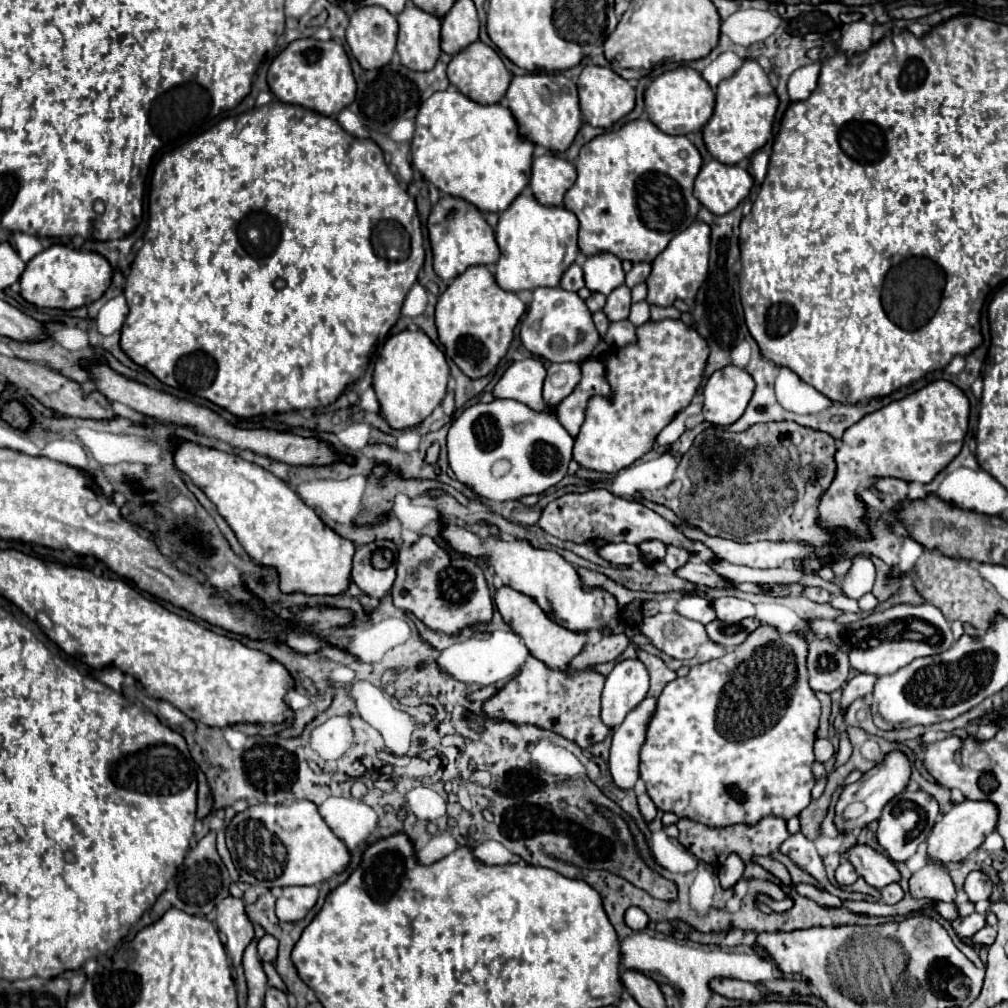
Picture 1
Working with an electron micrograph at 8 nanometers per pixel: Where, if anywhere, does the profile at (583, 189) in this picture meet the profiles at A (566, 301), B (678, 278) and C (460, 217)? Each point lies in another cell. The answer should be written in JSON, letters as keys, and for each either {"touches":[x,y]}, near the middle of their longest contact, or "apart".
{"A":"apart","B":{"touches":[672,238]},"C":"apart"}

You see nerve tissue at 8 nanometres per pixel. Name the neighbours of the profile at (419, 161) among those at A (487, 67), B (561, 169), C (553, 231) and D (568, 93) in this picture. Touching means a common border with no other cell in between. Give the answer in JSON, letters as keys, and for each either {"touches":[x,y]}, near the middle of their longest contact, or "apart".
{"A":{"touches":[474,100]},"B":{"touches":[530,171]},"C":{"touches":[512,201]},"D":{"touches":[517,126]}}

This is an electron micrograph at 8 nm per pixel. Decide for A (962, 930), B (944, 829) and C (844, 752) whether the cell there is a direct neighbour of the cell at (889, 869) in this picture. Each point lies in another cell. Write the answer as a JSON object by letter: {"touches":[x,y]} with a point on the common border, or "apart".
{"A":"apart","B":"apart","C":"apart"}

